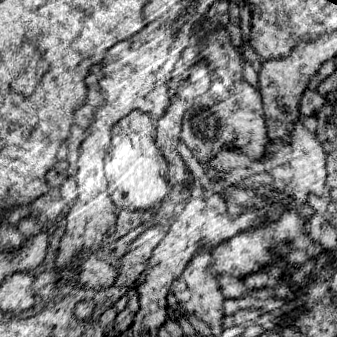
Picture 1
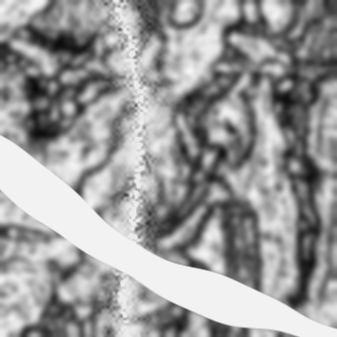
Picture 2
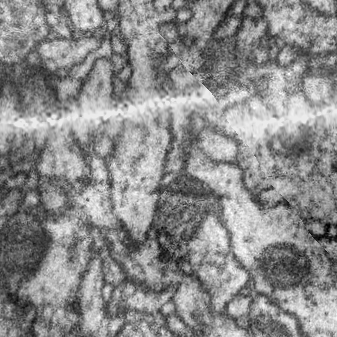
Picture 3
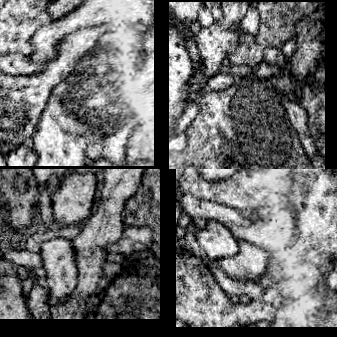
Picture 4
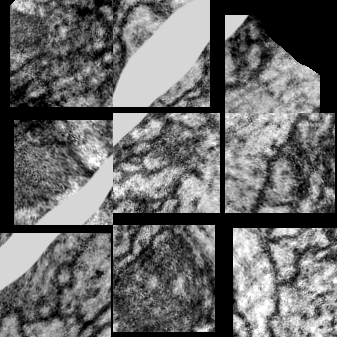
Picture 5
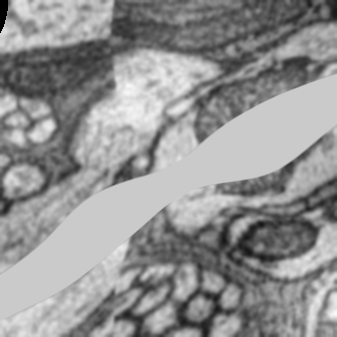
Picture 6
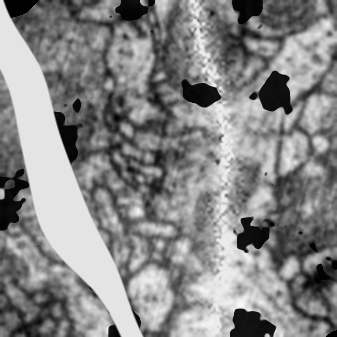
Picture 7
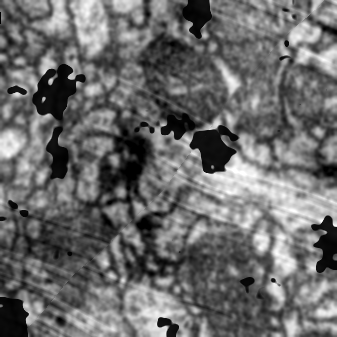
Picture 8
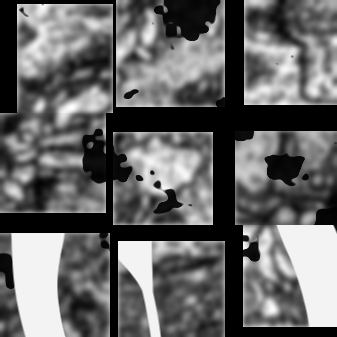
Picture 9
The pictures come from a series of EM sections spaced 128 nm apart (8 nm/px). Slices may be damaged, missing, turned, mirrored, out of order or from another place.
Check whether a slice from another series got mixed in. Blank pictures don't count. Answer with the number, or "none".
6

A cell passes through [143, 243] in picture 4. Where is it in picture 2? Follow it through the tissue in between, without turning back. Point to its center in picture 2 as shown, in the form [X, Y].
[257, 49]

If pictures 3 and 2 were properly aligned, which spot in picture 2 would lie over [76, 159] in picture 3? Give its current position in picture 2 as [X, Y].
[248, 144]

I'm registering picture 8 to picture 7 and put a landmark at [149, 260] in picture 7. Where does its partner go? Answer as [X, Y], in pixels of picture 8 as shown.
[111, 79]

